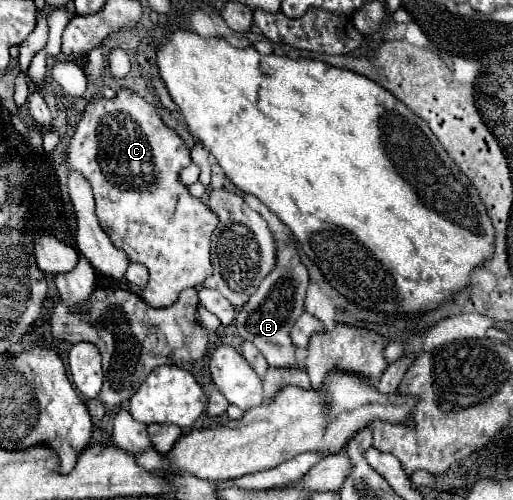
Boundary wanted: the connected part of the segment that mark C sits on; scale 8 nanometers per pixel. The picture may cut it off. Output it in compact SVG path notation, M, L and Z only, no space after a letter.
M121 87L113 99L93 97L87 103L81 121L77 123L69 141L67 165L69 169L81 171L91 183L101 229L109 235L117 249L127 253L129 261L143 263L149 269L150 278L141 297L151 307L173 305L183 289L201 287L203 281L211 275L209 245L211 233L215 231L219 219L201 199L191 197L189 189L179 181L179 171L189 163L191 157L185 141L161 121L155 105L147 103L127 87Z

